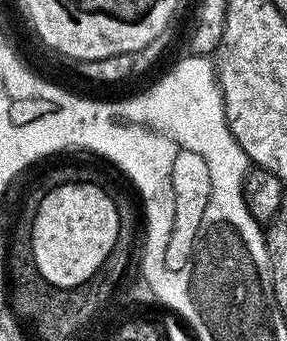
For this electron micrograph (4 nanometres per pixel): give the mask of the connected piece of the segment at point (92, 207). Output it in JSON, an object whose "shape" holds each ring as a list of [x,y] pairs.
{"shape":[[[72,182],[48,191],[32,221],[30,242],[40,275],[56,287],[71,289],[95,276],[118,234],[118,207],[98,183]]]}

